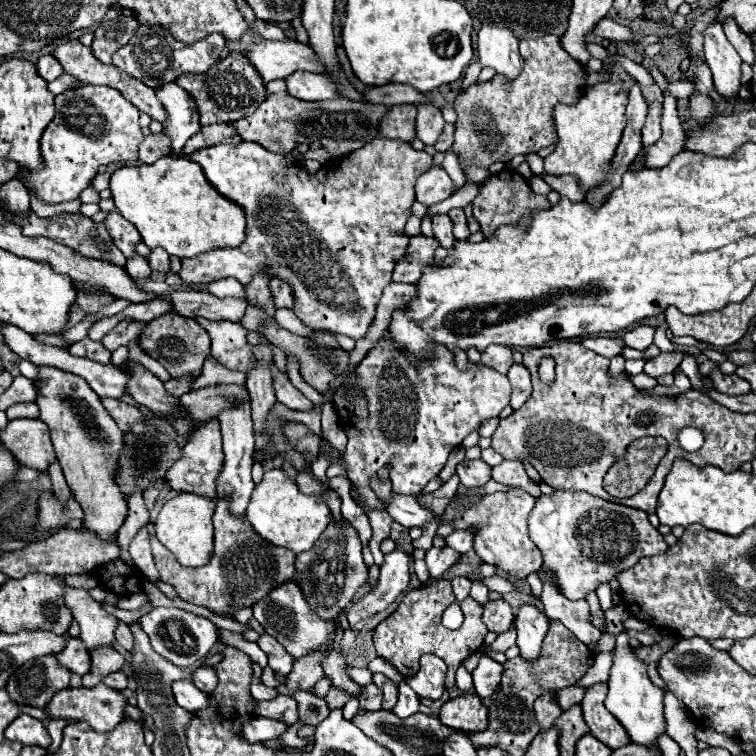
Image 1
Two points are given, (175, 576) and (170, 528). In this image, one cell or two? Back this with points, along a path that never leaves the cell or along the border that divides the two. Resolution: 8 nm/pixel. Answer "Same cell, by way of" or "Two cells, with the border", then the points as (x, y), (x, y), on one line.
Two cells, with the border (155, 522), (156, 538), (169, 550), (169, 553), (173, 554), (173, 557), (176, 557), (176, 560), (182, 566), (194, 568), (207, 566), (213, 555)

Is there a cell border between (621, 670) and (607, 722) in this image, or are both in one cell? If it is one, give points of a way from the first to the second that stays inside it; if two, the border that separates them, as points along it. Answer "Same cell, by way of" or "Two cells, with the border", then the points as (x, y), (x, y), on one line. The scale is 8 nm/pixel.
Two cells, with the border (607, 683), (606, 708), (624, 726), (631, 743)

